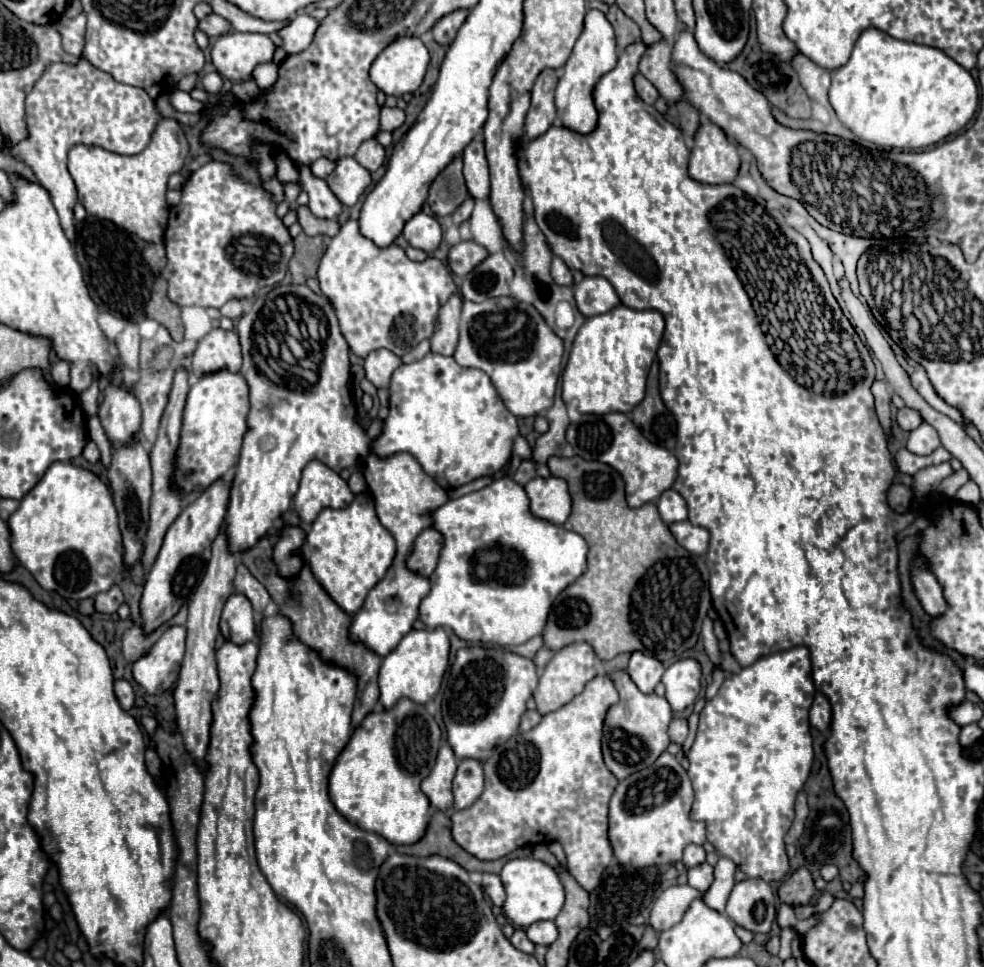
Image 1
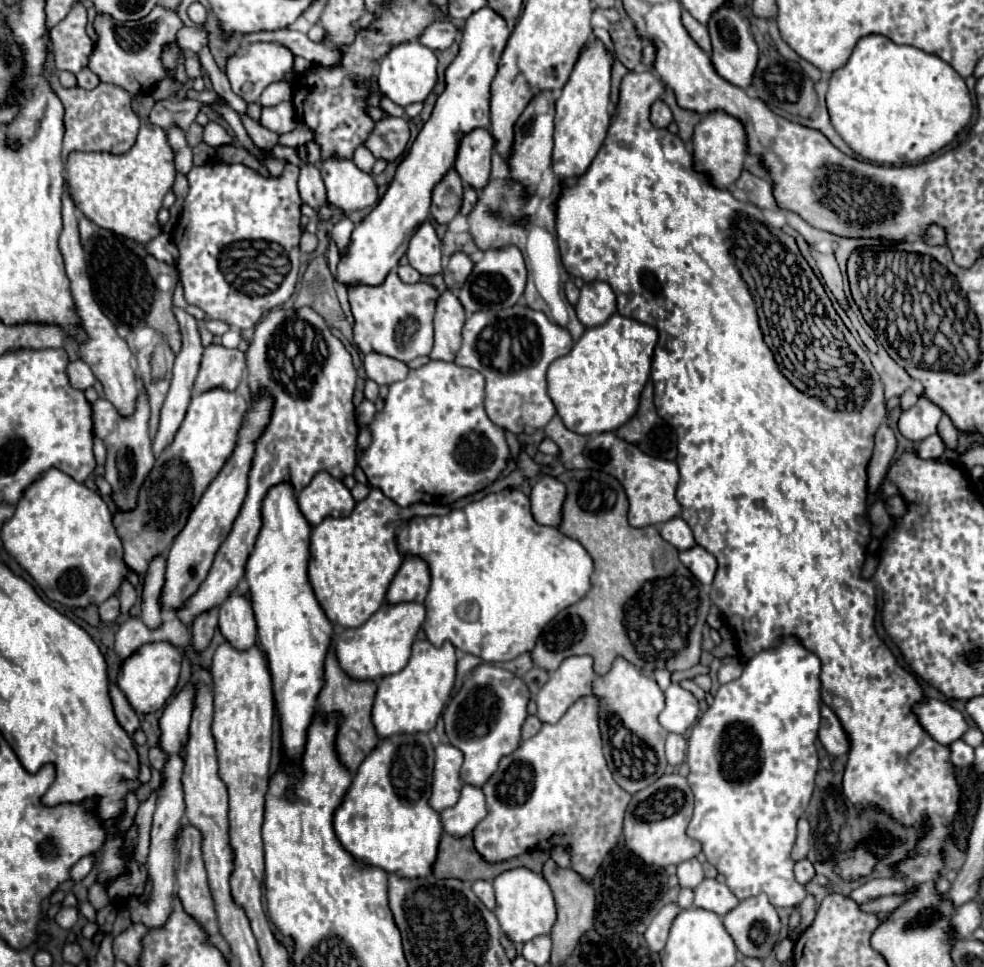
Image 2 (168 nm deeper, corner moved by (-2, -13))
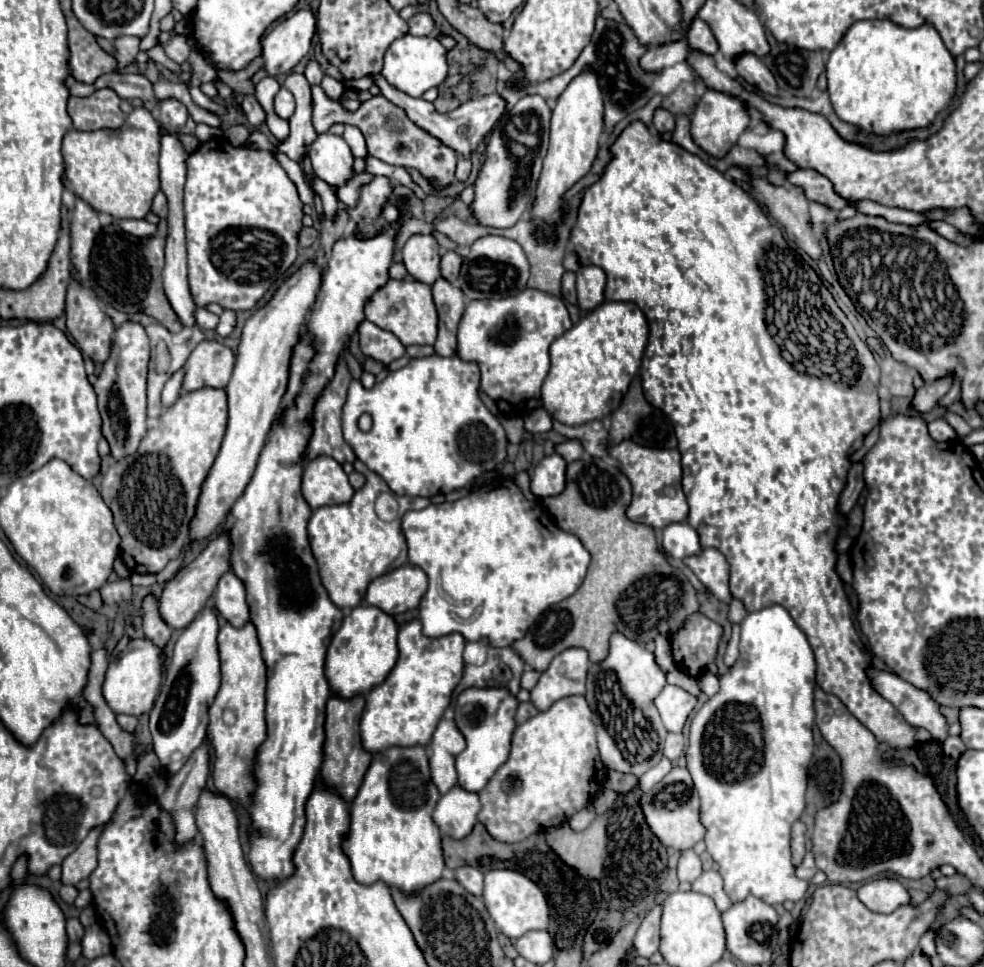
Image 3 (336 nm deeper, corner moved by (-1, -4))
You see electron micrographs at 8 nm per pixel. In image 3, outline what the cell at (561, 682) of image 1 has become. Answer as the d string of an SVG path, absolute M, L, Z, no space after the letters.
M568 648L560 652L542 672L538 684L534 686L532 704L538 710L548 710L556 700L584 694L586 692L586 674L590 668L588 652L582 648Z

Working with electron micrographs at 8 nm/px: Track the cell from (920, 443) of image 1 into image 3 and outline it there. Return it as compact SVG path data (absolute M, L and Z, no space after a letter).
M934 420L928 424L928 432L930 438L936 442L950 442L956 438L956 432L950 428L950 424L946 420Z

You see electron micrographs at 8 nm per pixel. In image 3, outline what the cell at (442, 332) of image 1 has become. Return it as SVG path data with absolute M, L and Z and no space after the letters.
M438 278L432 284L432 296L438 310L438 338L434 344L436 354L454 356L456 354L456 330L466 308L466 298L458 286Z

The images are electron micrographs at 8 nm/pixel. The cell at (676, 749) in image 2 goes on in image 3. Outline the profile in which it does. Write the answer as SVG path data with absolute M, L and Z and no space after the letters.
M670 732L670 734L666 736L664 756L666 756L668 760L676 760L682 752L684 752L684 738L682 738L682 734L674 734L674 732Z

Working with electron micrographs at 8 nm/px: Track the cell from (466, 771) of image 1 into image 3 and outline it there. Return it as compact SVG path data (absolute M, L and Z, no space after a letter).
M454 786L438 800L432 818L442 834L460 840L468 836L474 828L480 808L482 806L476 792L468 792L462 786Z

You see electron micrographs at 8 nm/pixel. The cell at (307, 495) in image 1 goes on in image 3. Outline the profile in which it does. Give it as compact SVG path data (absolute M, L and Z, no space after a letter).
M318 456L308 462L302 474L302 496L312 510L328 504L350 502L354 488L342 466L330 456Z

